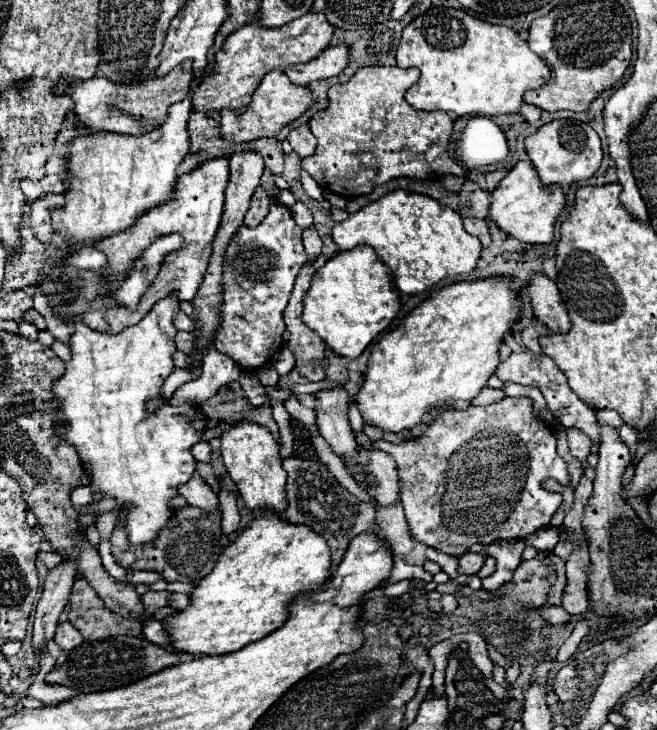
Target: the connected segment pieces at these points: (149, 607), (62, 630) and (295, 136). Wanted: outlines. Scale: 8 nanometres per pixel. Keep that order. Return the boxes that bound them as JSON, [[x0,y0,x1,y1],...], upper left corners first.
[[142,591,170,615],[54,621,84,651],[288,125,316,159]]

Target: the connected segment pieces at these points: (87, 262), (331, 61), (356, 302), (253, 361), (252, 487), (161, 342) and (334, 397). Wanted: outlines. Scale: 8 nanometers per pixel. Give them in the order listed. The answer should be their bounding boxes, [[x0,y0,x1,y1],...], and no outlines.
[[52,99,190,271],[286,45,350,85],[302,245,400,359],[216,201,308,371],[222,421,286,515],[54,295,206,545],[314,389,358,459]]

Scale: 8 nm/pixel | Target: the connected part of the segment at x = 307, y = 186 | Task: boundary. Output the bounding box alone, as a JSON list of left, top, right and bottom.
[301,171,331,210]

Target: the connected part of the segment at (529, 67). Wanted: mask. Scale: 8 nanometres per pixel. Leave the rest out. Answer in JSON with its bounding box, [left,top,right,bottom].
[396,7,550,117]

